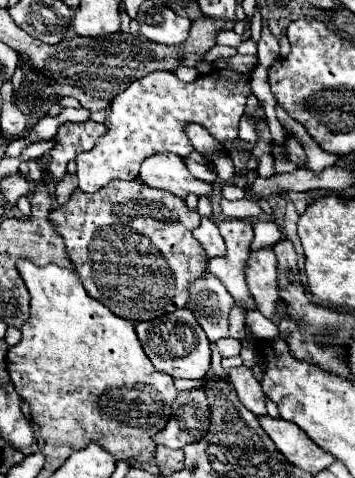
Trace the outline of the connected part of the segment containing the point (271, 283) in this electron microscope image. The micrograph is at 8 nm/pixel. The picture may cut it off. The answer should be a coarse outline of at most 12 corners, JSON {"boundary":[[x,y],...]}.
{"boundary":[[269,246],[251,250],[245,280],[255,308],[277,316],[277,260]]}

